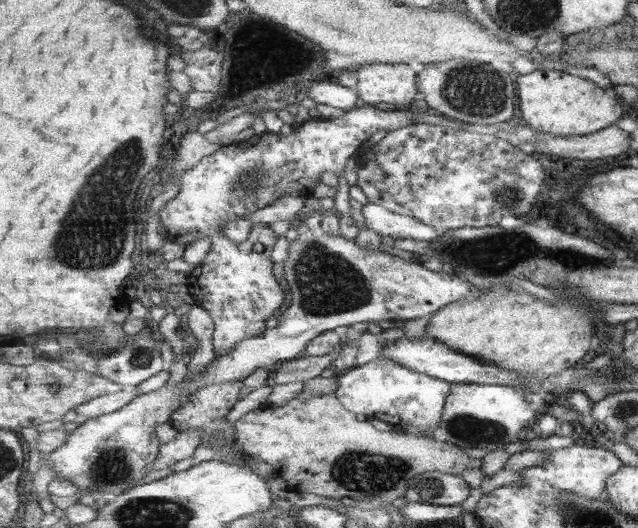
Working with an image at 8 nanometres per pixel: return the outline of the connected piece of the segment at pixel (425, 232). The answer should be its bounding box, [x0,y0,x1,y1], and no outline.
[362,203,443,241]

